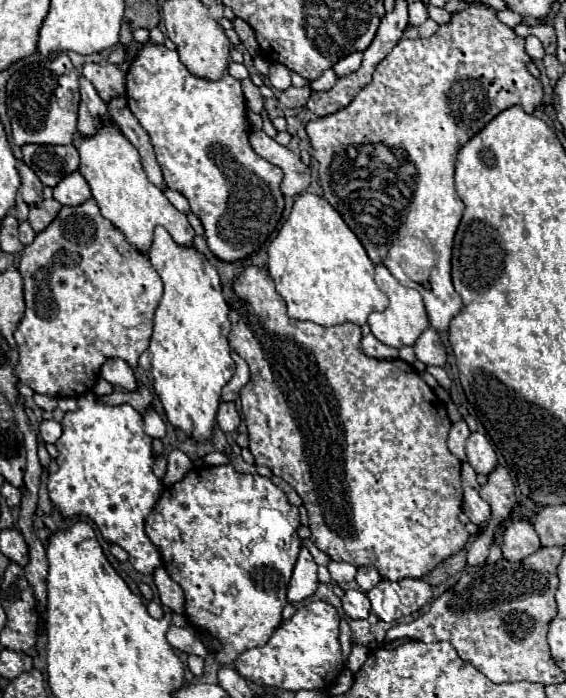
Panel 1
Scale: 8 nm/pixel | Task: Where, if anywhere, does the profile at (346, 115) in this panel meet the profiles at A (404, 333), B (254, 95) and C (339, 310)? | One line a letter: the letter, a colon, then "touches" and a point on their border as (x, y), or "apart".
A: touches (413, 288)
B: apart
C: touches (349, 228)

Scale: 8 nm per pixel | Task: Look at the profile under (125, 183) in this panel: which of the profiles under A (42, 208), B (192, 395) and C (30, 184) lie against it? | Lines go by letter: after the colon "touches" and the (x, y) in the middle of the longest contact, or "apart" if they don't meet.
A: apart
B: touches (171, 238)
C: apart

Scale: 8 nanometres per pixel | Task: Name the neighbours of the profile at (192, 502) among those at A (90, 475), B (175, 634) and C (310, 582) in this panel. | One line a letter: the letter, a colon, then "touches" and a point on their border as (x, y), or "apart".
A: touches (145, 529)
B: touches (196, 629)
C: touches (292, 572)

